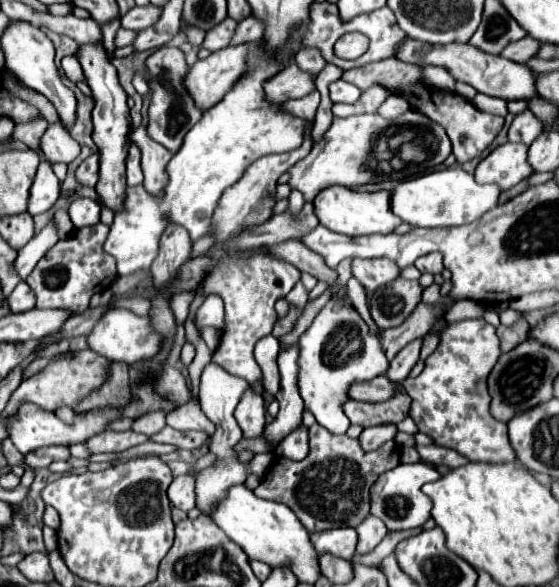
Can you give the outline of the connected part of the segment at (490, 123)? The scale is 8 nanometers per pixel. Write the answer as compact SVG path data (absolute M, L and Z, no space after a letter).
M385 58L385 60L371 62L371 64L361 66L361 68L347 70L347 72L343 72L341 78L345 82L361 88L361 90L367 90L373 84L379 84L379 86L395 92L395 94L399 92L399 96L403 96L409 102L411 110L417 110L417 112L425 114L427 118L431 118L433 122L441 124L447 130L447 136L449 136L449 140L453 144L453 154L455 154L459 164L469 162L475 156L479 156L495 140L495 136L501 132L503 122L505 122L501 116L493 116L493 114L485 114L485 112L477 110L465 98L461 102L461 96L457 92L449 92L449 90L441 90L441 88L435 88L435 86L427 86L423 82L423 70L419 66L411 66L411 64L399 62L397 58Z

